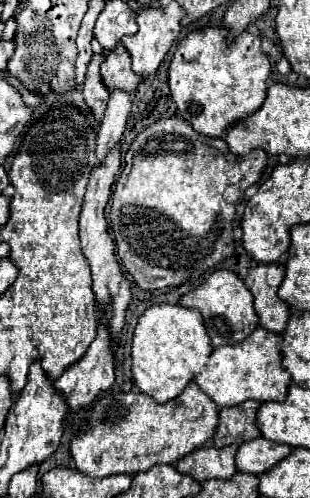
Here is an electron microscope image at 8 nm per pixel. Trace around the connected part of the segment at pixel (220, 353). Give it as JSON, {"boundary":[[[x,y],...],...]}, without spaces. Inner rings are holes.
{"boundary":[[[257,327],[245,341],[213,349],[207,369],[195,375],[195,383],[205,391],[217,407],[239,405],[245,399],[255,401],[283,401],[291,377],[281,365],[281,335]]]}

